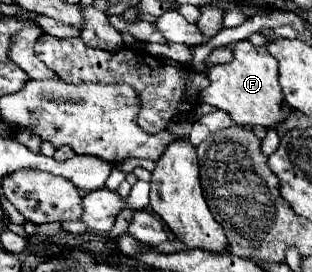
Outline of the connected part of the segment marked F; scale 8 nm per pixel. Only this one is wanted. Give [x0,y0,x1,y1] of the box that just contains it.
[202,40,284,126]

